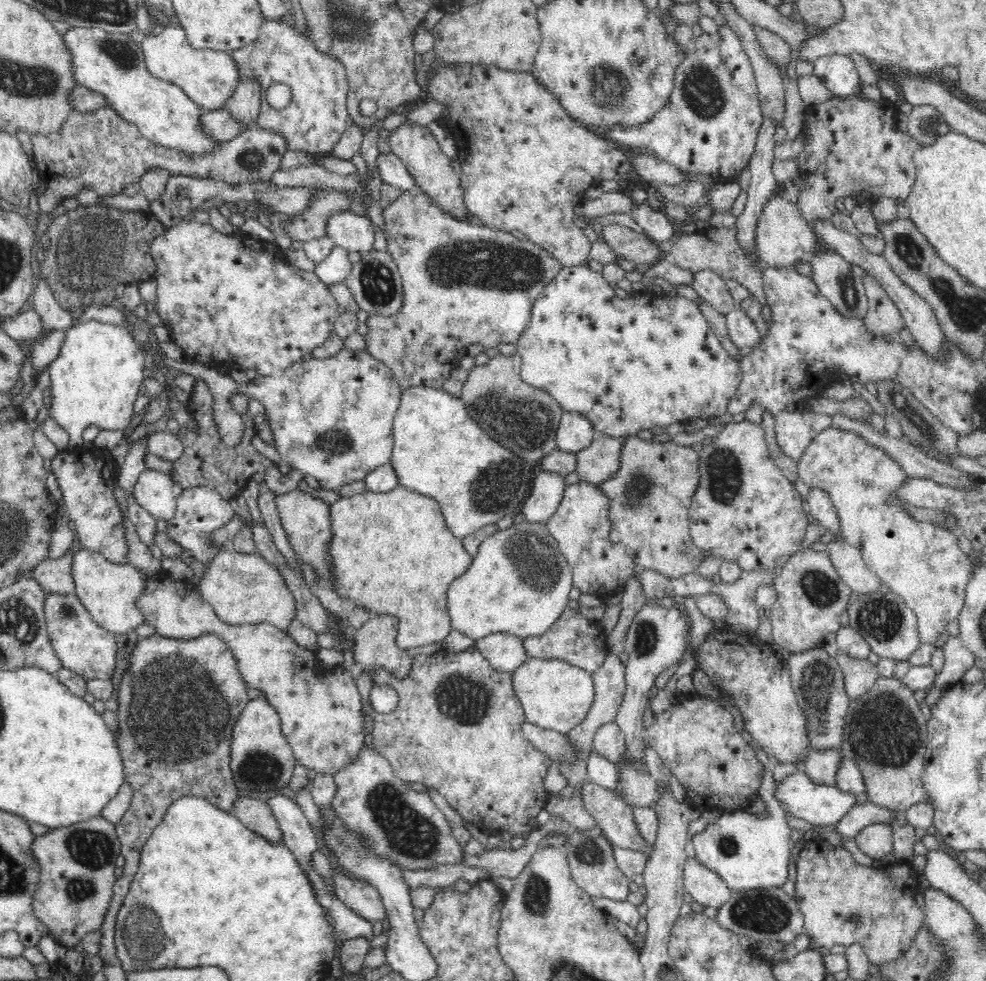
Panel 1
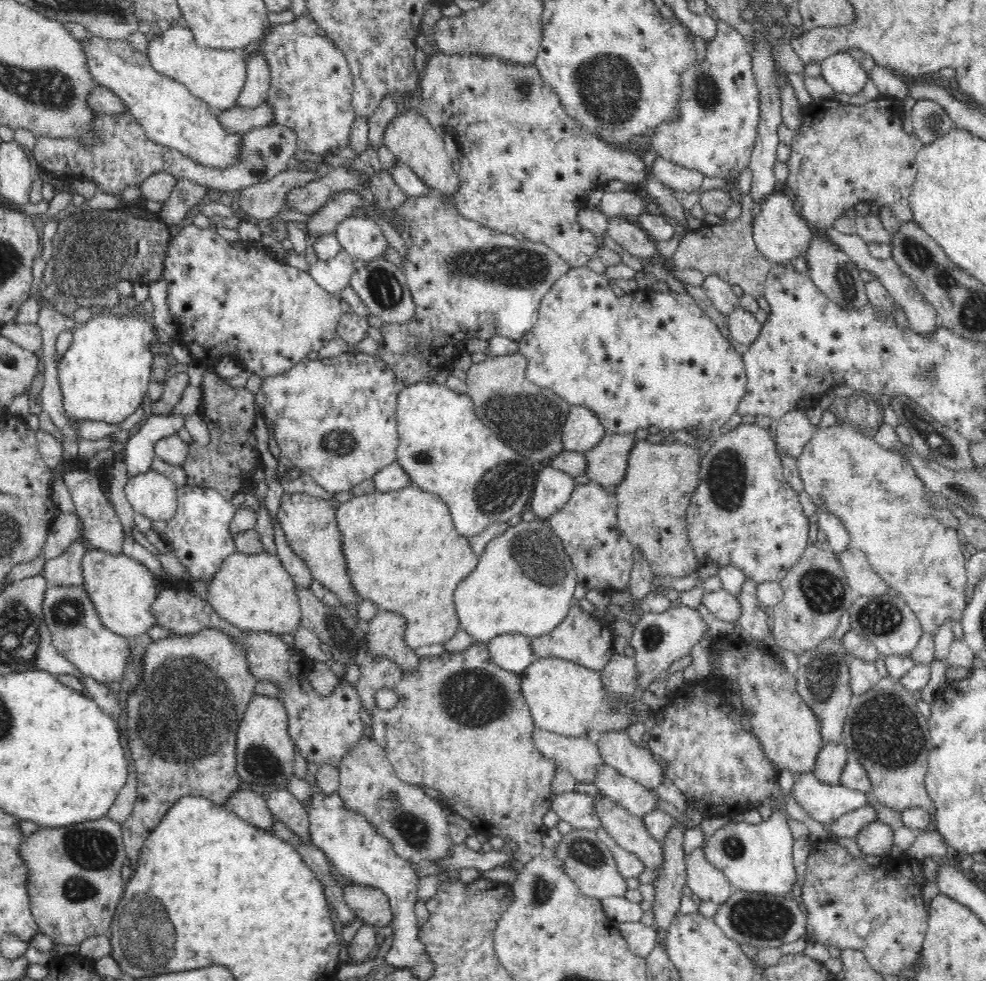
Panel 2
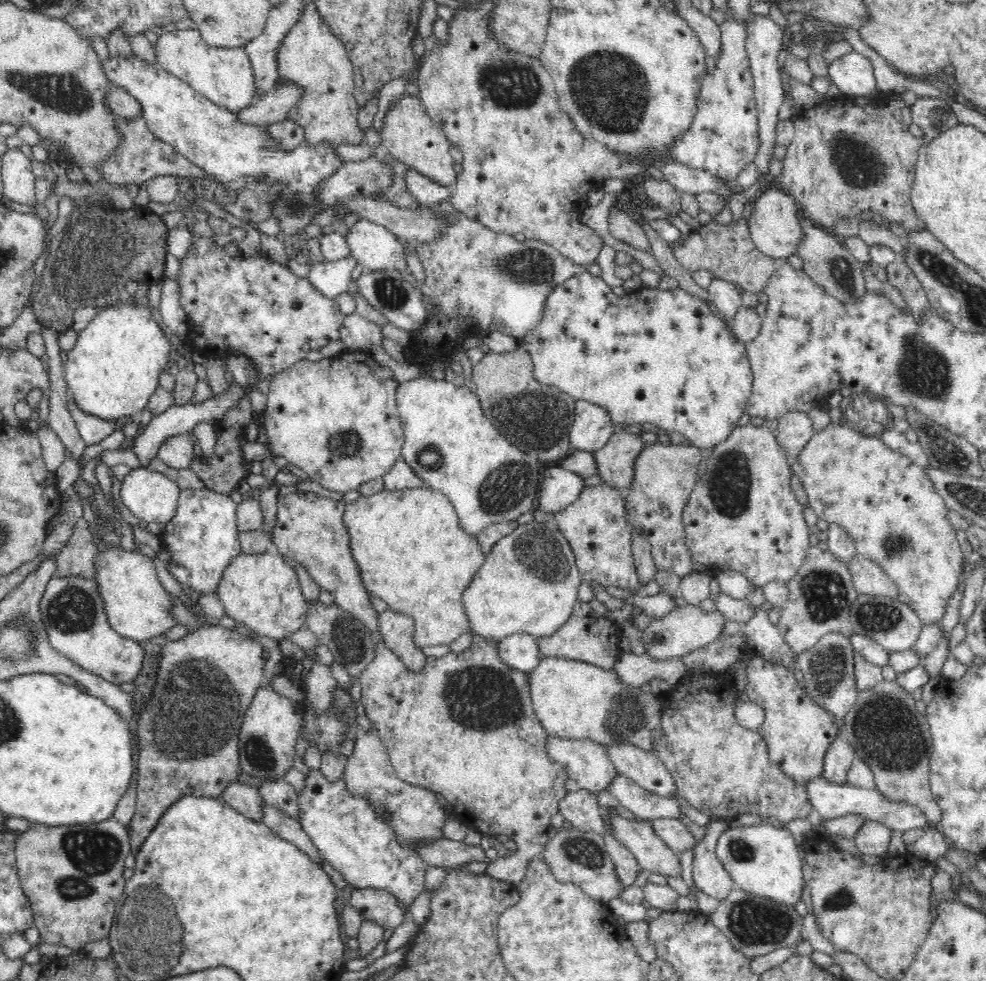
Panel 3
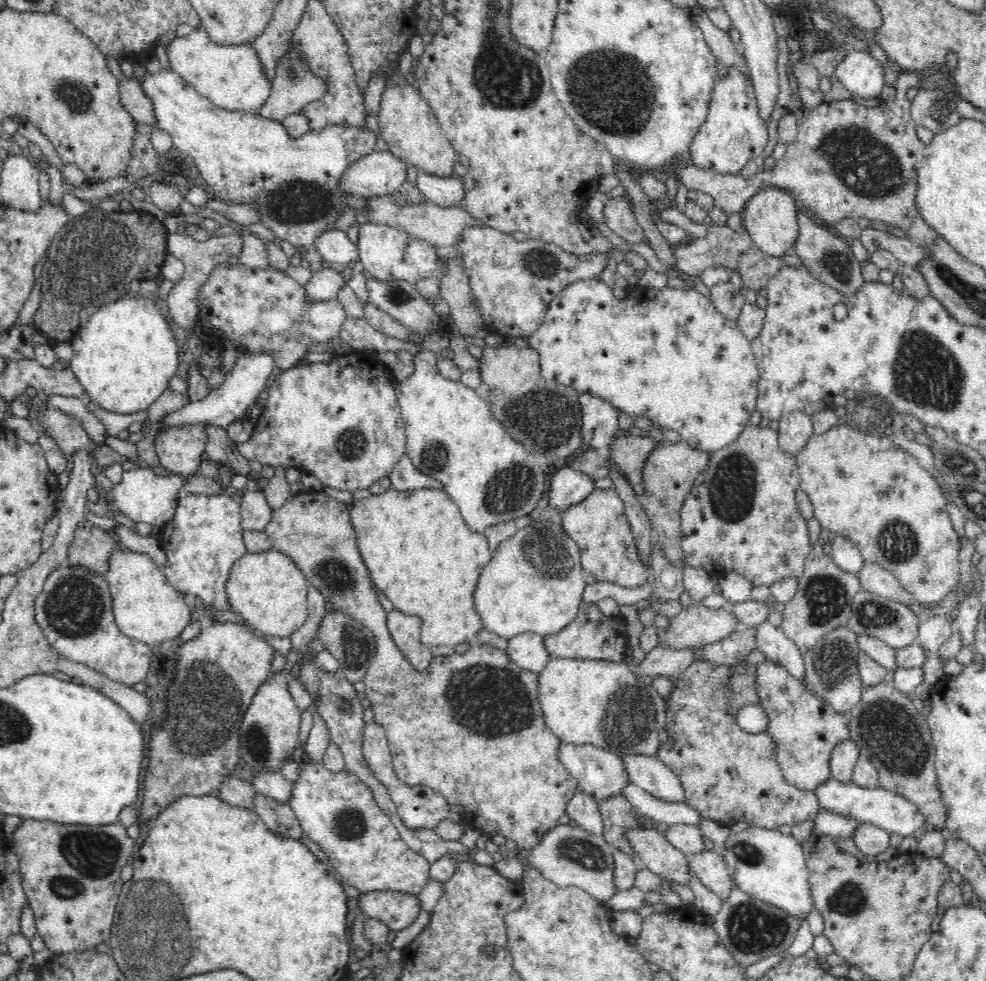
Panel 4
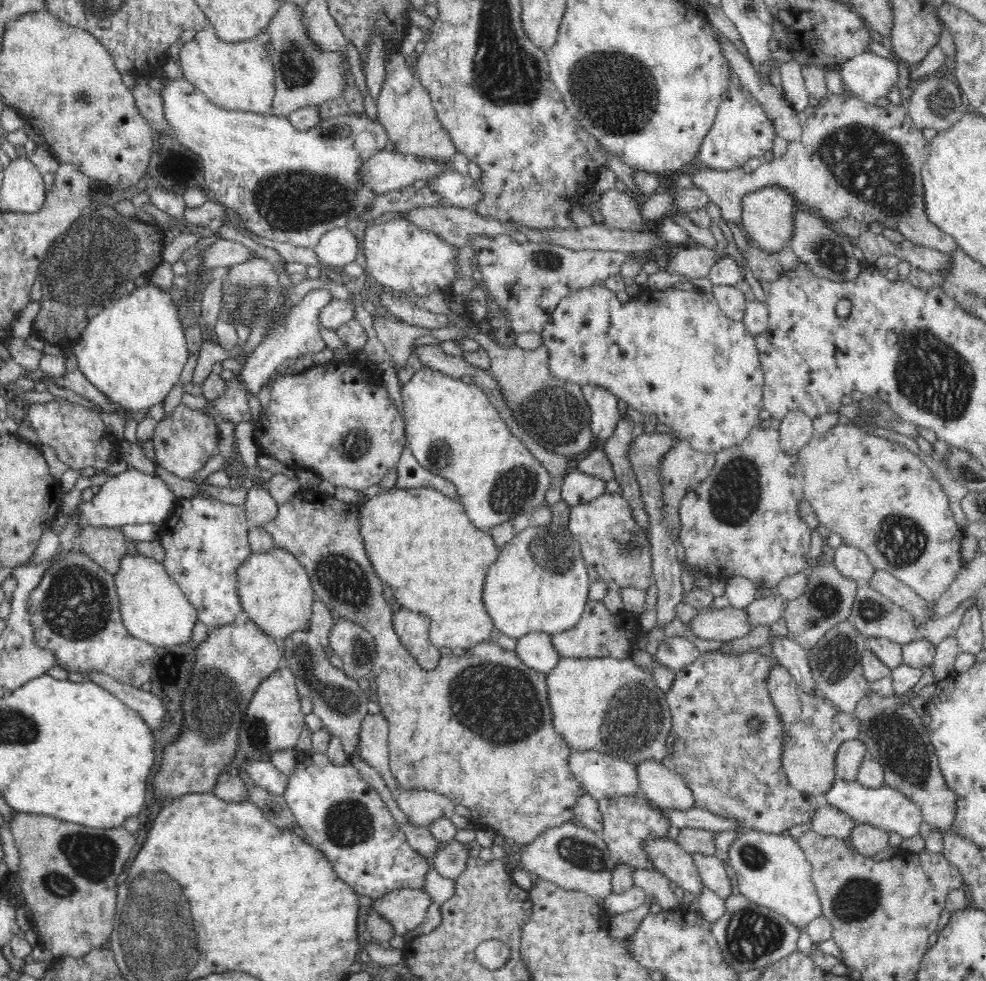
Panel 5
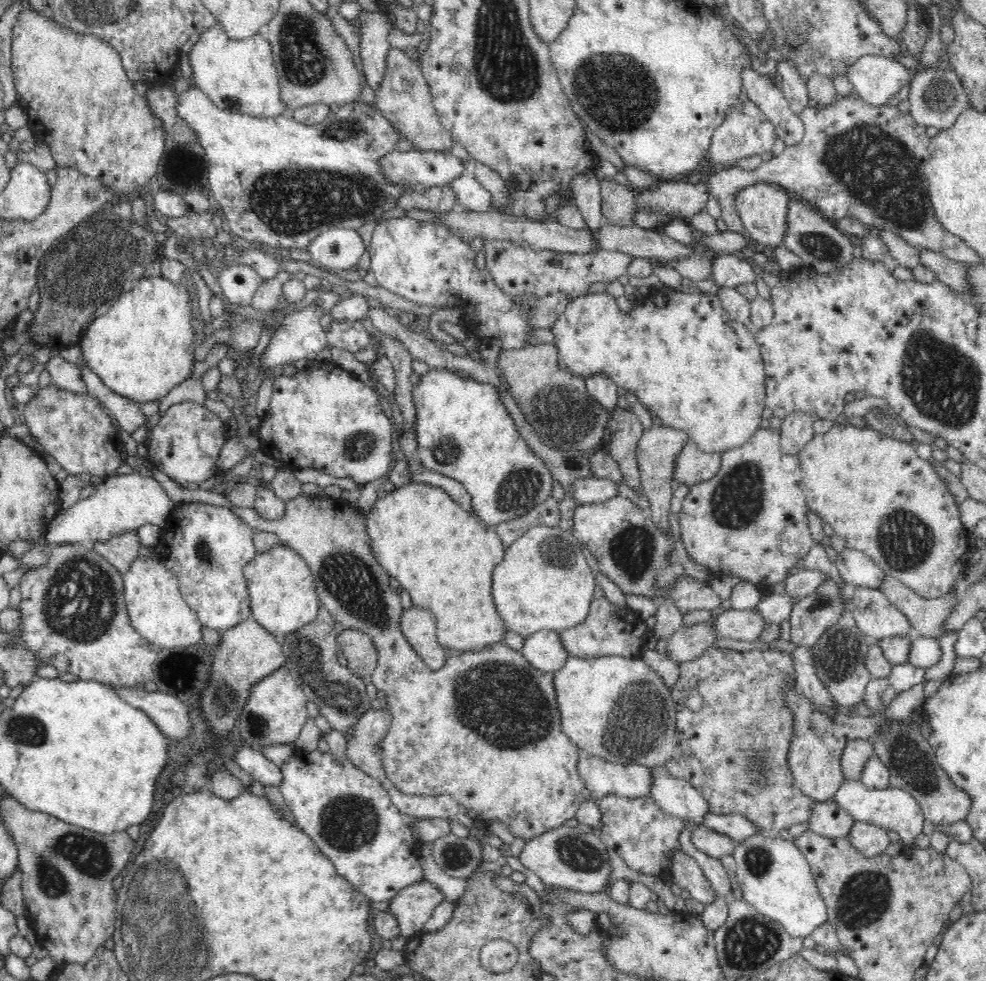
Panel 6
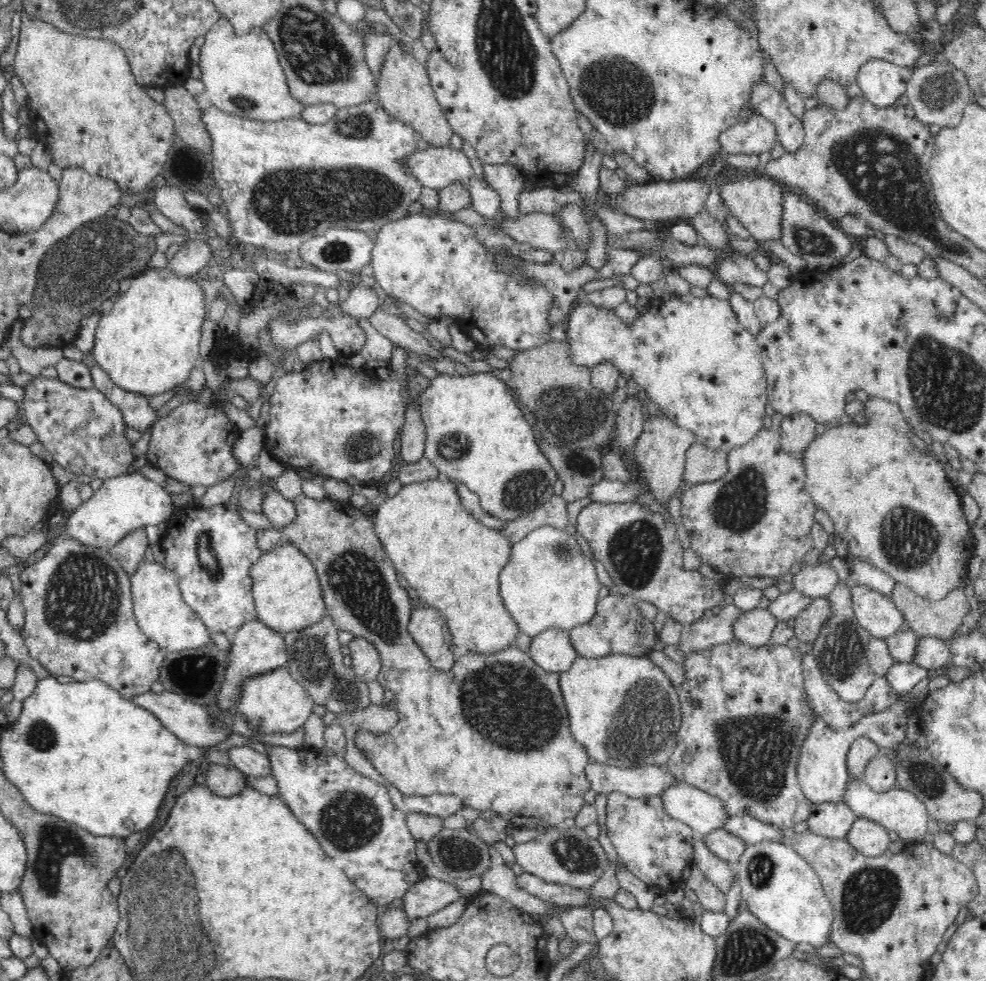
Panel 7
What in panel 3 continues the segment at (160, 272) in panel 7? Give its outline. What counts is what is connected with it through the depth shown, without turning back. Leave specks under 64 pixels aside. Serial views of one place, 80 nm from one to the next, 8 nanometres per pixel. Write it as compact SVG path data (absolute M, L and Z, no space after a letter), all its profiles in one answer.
M135 299L98 310L88 325L77 332L74 348L67 352L64 379L69 396L84 412L104 420L139 416L158 388L160 372L173 360L167 335L146 302Z

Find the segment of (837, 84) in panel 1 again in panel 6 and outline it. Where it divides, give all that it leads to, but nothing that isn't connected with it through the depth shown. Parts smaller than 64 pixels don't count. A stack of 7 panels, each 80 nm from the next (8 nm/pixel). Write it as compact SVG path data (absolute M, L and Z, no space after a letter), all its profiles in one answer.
M860 56L848 66L845 76L853 84L854 93L863 101L872 104L873 107L887 106L888 101L900 92L902 86L908 85L910 81L910 69L904 67L899 61L886 56Z

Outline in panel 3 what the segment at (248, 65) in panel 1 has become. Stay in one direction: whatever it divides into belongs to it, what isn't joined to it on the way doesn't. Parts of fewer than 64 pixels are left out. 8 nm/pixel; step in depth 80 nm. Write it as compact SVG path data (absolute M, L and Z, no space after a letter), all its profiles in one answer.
M312 3L305 6L298 21L276 52L277 82L290 81L303 93L303 98L285 118L304 127L306 143L360 144L364 138L364 131L357 121L361 106L355 100L354 73L344 44L330 32Z

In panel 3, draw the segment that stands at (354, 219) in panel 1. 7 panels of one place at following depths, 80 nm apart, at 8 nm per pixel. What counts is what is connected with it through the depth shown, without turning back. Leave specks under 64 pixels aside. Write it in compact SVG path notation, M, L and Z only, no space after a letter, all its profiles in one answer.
M361 218L344 238L350 254L365 270L406 272L405 244L385 226Z

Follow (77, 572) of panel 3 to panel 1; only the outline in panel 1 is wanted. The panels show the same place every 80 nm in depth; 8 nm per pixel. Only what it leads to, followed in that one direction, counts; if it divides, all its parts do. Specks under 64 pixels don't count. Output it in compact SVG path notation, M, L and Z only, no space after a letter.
M74 546L64 556L54 560L44 559L34 570L32 578L40 584L46 595L75 595L72 577L72 552Z

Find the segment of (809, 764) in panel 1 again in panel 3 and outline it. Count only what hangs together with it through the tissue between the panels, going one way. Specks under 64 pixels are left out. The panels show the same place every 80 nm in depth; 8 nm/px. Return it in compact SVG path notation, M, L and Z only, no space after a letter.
M836 738L824 756L822 777L829 781L846 784L846 776L856 753L844 738Z

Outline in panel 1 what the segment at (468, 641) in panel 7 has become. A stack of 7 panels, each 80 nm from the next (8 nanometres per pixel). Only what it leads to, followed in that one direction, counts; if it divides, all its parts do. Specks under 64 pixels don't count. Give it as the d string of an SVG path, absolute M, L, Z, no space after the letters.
M400 485L390 492L375 493L368 490L351 497L341 497L329 506L330 532L328 559L332 563L332 584L324 581L325 589L332 589L340 600L352 600L356 608L366 608L370 616L397 618L396 645L403 649L421 646L426 650L442 643L450 634L452 625L448 616L446 590L472 564L472 557L464 549L461 539L450 534L445 526L441 508L434 499L416 494Z

